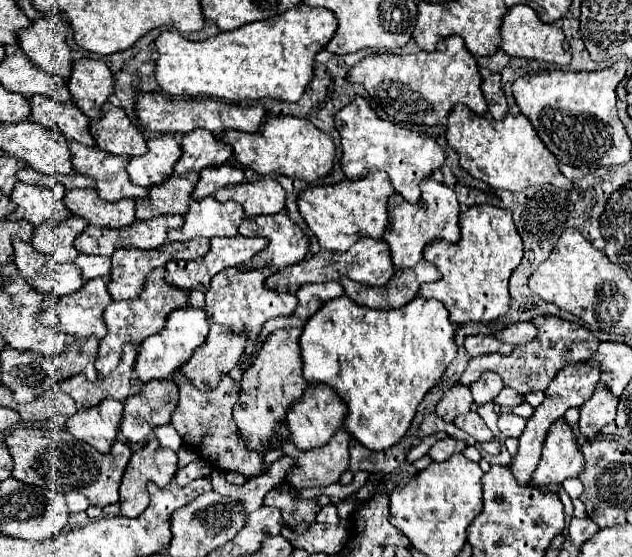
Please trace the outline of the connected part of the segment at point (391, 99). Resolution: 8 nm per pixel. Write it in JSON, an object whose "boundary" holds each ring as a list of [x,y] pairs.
{"boundary":[[[461,36],[443,38],[435,52],[419,52],[407,56],[371,54],[349,70],[347,80],[363,84],[369,96],[387,114],[389,122],[439,126],[445,122],[455,104],[465,104],[479,116],[487,114],[477,60],[465,48]]]}

